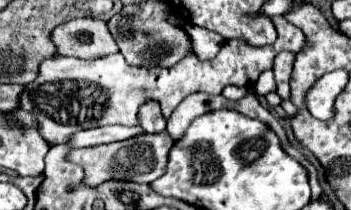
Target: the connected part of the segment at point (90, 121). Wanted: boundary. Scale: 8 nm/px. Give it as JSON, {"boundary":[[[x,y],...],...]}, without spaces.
{"boundary":[[[272,16],[272,24],[276,26],[278,40],[270,46],[254,48],[240,40],[226,40],[220,54],[214,60],[200,62],[194,54],[186,54],[172,68],[138,68],[130,66],[122,54],[108,54],[92,60],[80,58],[46,58],[40,64],[40,72],[34,82],[26,84],[20,98],[18,110],[30,112],[36,118],[38,134],[52,146],[68,140],[76,130],[122,124],[136,126],[138,108],[146,100],[156,100],[162,106],[164,118],[172,114],[172,110],[180,104],[186,94],[206,92],[220,94],[224,86],[254,86],[258,76],[272,68],[272,60],[280,52],[298,54],[306,46],[306,36],[300,28],[286,22],[282,16]]]}

